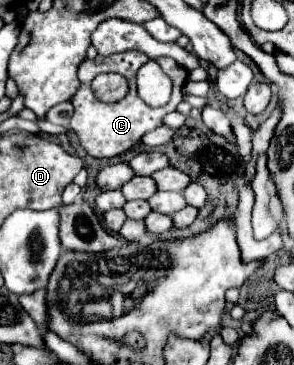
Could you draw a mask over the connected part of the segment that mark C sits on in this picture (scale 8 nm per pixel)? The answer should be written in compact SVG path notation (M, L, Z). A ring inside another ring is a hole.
M125 51L125 53L119 53L119 55L111 55L107 61L109 63L99 63L97 60L85 59L81 63L79 79L81 79L83 89L77 91L77 95L73 97L75 115L73 115L71 125L69 125L69 129L77 135L77 141L85 149L85 153L91 155L91 157L99 157L99 159L109 159L109 157L121 155L123 151L133 147L137 141L141 141L145 133L149 133L149 131L153 131L157 127L163 127L163 117L167 113L175 111L175 107L181 103L181 99L183 99L181 89L183 89L183 83L187 81L187 71L183 67L179 67L173 59L159 57L157 63L161 65L161 69L173 81L173 93L171 93L171 101L165 107L153 109L137 95L137 71L149 61L149 57L145 53L141 53L141 51ZM105 71L115 71L115 73L121 73L121 75L125 75L129 79L129 95L123 101L113 103L113 105L105 105L105 103L95 101L93 91L91 91L91 81L95 78L95 75L105 73Z

